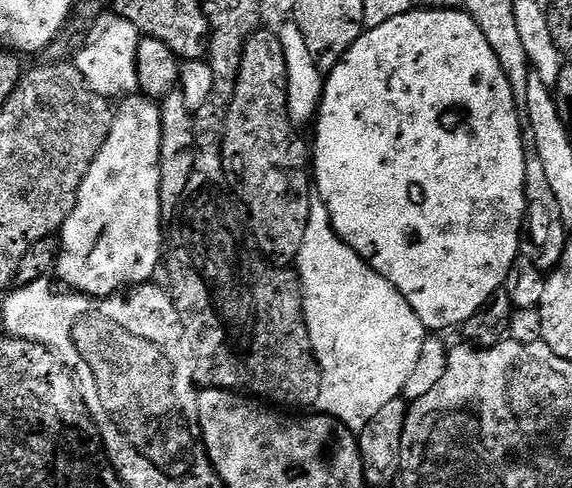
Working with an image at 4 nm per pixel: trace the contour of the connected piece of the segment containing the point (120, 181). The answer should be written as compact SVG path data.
M130 96L117 107L114 115L114 123L110 129L108 140L104 140L104 148L92 160L92 168L84 176L80 184L80 192L72 212L67 216L66 223L60 231L58 244L58 264L56 267L56 278L63 282L63 287L79 294L85 294L87 298L113 298L129 291L135 286L144 286L151 281L154 273L159 273L160 263L164 258L164 219L160 208L160 140L162 139L162 111L157 101L143 98L141 96Z

